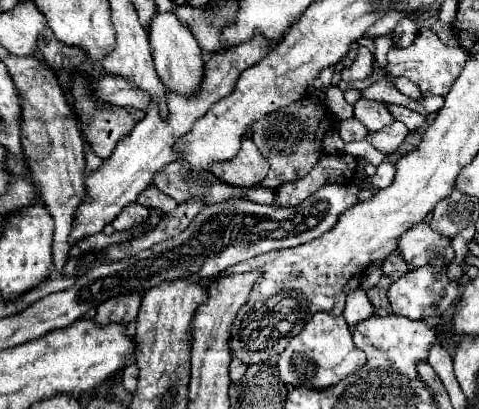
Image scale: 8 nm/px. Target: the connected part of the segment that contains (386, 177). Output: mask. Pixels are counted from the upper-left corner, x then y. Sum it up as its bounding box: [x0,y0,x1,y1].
[359,161,395,189]

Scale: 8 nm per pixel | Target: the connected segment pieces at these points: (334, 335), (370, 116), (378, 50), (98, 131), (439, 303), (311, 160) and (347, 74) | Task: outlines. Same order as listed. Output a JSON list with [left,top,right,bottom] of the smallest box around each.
[[275,313,365,389],[355,99,395,131],[375,35,393,73],[71,75,143,159],[387,265,459,321],[249,97,333,189],[341,47,373,81]]

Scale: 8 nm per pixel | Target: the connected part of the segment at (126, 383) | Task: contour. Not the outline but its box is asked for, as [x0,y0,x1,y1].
[123,363,139,391]

